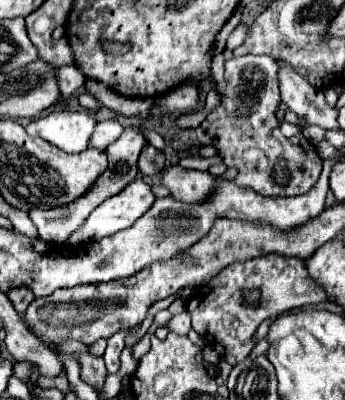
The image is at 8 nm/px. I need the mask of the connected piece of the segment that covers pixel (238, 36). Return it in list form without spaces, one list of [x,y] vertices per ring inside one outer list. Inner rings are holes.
[[[239,25],[231,35],[229,35],[229,39],[227,39],[227,49],[235,49],[235,47],[239,47],[243,41],[245,41],[245,35],[249,33],[249,25]]]

